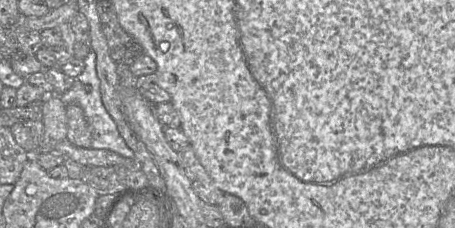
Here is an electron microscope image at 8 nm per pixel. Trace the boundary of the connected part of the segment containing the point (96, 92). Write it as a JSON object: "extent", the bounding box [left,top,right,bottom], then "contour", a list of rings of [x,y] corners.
{"extent":[59,49,135,159],"contour":[[[92,49],[84,59],[84,69],[82,73],[76,78],[72,87],[59,96],[66,106],[69,104],[77,104],[82,108],[91,132],[91,148],[107,149],[129,159],[135,158],[134,152],[128,147],[120,135],[115,121],[103,104],[100,91],[100,79],[96,70],[96,53]]]}

